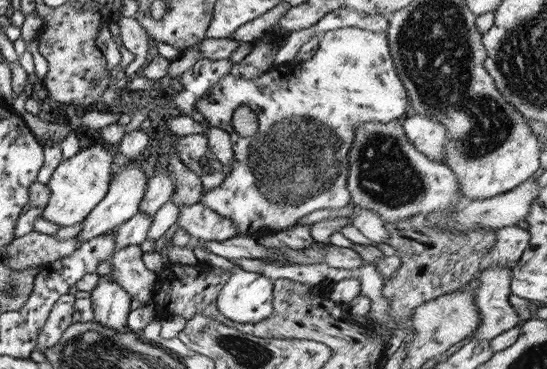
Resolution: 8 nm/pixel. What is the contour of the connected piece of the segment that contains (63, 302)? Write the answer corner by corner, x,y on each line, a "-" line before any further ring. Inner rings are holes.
66,293
56,301
44,328
38,332
34,351
44,351
55,345
66,329
73,325
73,310
77,301
74,294

